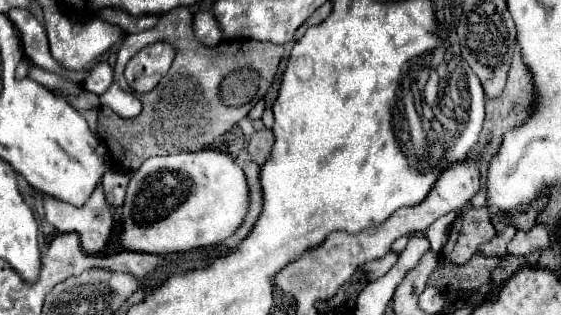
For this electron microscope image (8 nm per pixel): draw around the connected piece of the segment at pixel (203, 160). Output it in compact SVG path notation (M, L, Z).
M203 149L197 153L179 153L169 157L147 159L133 175L127 187L127 197L121 207L121 247L135 253L187 253L199 247L217 245L231 237L241 227L249 209L249 187L243 167L221 151Z

